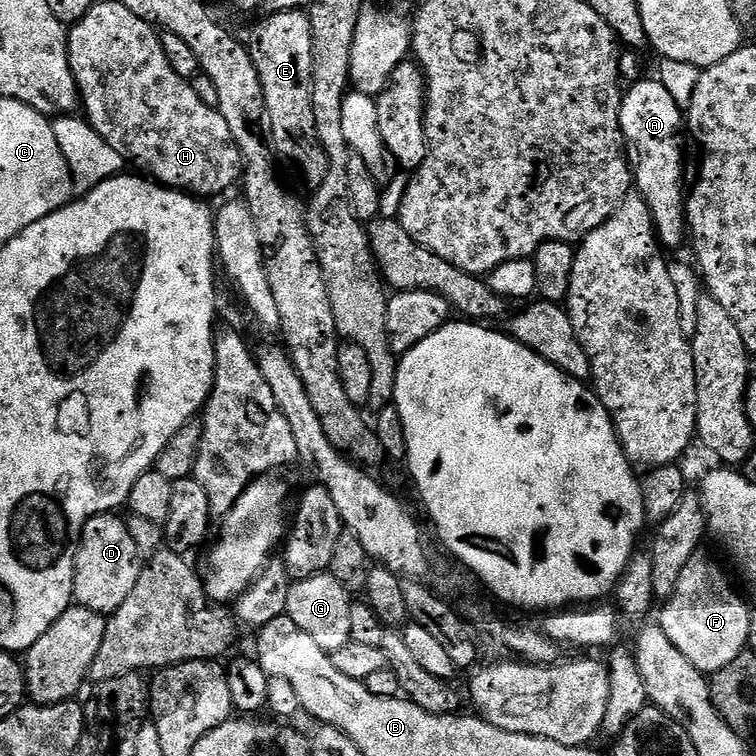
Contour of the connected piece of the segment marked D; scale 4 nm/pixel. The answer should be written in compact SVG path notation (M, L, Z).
M101 514L86 522L76 549L76 573L72 599L79 607L94 610L105 618L126 602L138 583L142 557L134 538L130 538L127 519L120 514Z

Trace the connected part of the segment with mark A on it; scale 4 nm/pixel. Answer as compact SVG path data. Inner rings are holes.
M645 78L624 92L620 121L625 141L640 151L640 157L634 160L635 191L650 206L661 245L668 250L676 248L686 240L684 148L680 145L680 131L686 128L685 113L659 79Z

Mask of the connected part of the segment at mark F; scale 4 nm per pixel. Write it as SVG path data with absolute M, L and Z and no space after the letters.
M697 554L686 562L686 570L682 570L682 578L678 578L674 594L663 605L664 613L658 617L658 623L666 638L670 638L696 669L712 676L745 653L744 646L750 642L750 622L754 612L732 589L719 562L704 555Z

